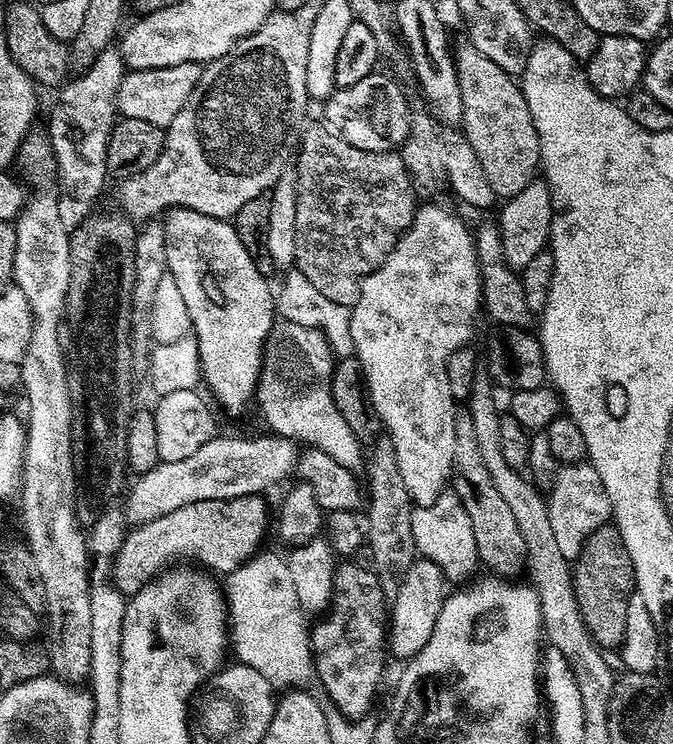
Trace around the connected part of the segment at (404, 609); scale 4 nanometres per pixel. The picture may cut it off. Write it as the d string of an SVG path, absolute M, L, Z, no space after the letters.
M418 558L414 561L398 586L398 594L390 600L386 648L391 655L393 652L400 662L407 662L418 654L418 650L422 650L422 646L426 646L426 642L430 642L430 634L434 634L434 622L438 622L445 595L444 572L429 560Z

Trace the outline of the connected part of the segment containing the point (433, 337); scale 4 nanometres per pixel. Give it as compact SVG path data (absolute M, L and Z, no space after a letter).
M421 203L416 210L412 224L400 236L394 250L384 259L382 266L374 270L360 283L358 302L351 307L350 335L353 338L354 358L360 364L364 375L364 386L368 389L368 398L378 414L387 439L391 440L396 457L398 470L402 470L402 482L406 482L406 490L410 494L413 505L418 508L430 506L449 487L454 476L454 438L456 437L456 413L458 402L450 394L450 378L446 378L446 362L450 354L459 348L469 347L473 343L472 335L476 332L476 319L482 316L482 301L480 299L480 263L476 257L476 242L470 228L467 228L444 204Z

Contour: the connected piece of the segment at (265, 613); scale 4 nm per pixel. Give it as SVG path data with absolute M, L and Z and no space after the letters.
M265 551L263 554L257 554L252 559L247 560L240 568L236 568L233 572L227 573L226 580L228 580L228 588L226 584L226 603L228 605L228 619L230 621L230 648L234 653L235 659L239 663L250 666L254 670L258 670L258 674L262 674L262 678L266 678L274 686L281 686L280 684L288 684L284 686L291 686L296 690L304 690L309 687L308 683L313 683L316 675L316 667L312 661L312 638L310 635L310 624L306 619L306 613L298 602L297 591L294 586L294 577L290 574L290 566L287 559L283 555L275 556L274 553Z

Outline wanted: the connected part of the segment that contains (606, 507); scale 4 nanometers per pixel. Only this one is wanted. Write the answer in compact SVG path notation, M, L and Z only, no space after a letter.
M587 462L563 465L557 471L554 486L547 493L546 501L550 518L550 526L562 558L575 562L578 554L582 554L582 546L594 530L612 520L610 498L606 494L606 486L602 486L602 478L598 478L598 470Z

